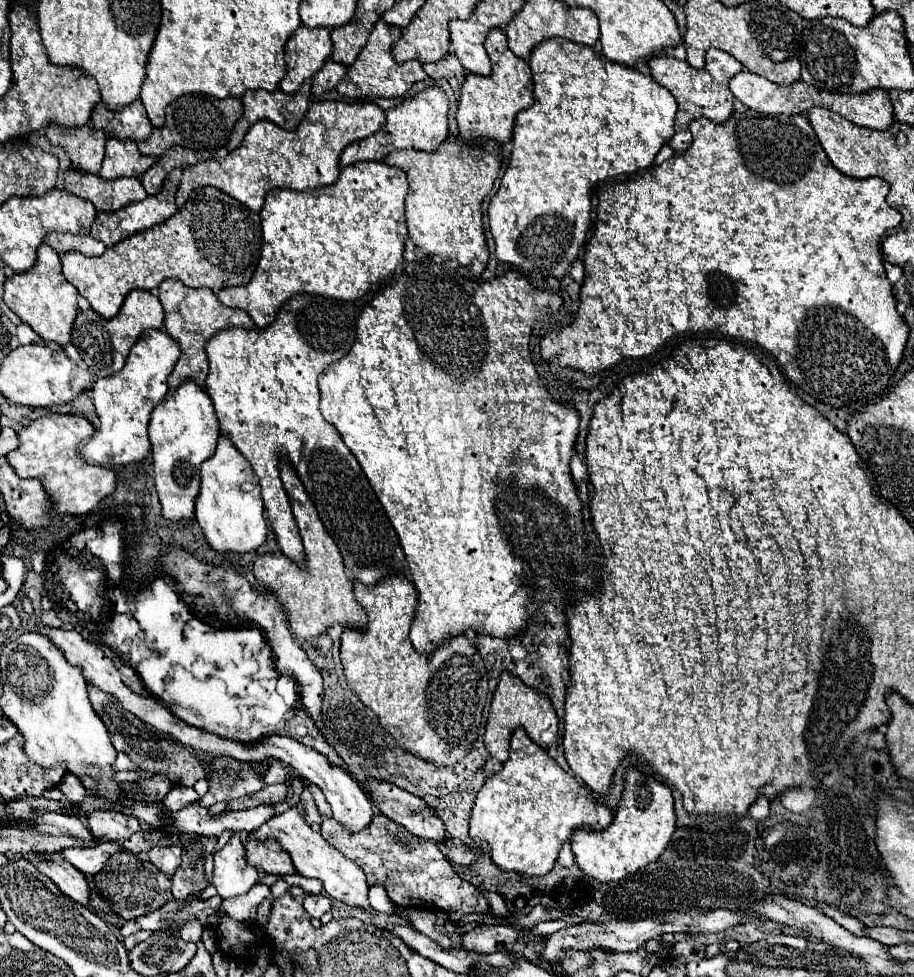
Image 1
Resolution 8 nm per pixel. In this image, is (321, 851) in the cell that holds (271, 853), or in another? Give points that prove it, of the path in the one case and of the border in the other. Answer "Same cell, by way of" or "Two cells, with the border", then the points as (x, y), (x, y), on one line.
Two cells, with the border (250, 838), (257, 839), (262, 843), (275, 841), (277, 844), (280, 844), (282, 849), (292, 858), (293, 866), (297, 872)

